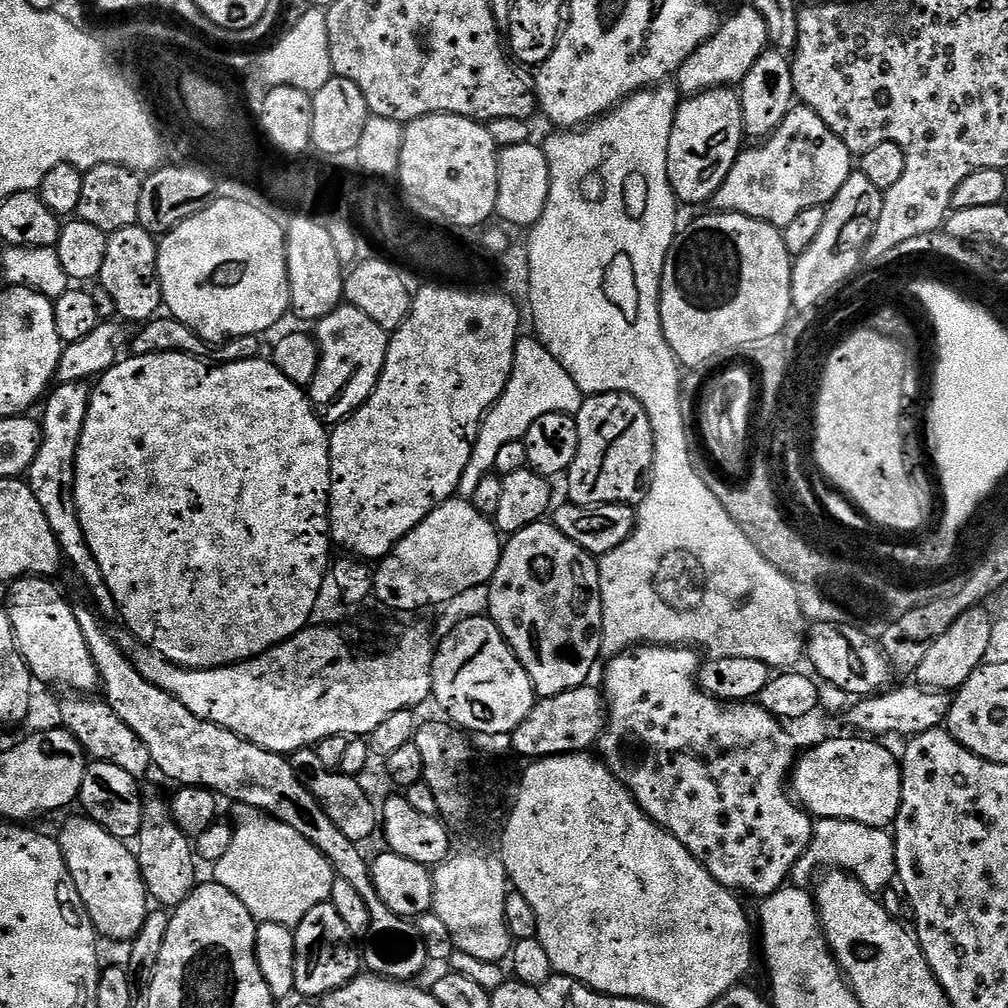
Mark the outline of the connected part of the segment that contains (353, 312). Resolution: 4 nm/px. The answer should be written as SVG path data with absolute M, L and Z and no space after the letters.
M347 302L315 321L314 328L320 361L310 385L310 399L321 421L335 426L363 406L368 401L368 395L375 390L390 336L382 326L378 326L378 322L374 322L374 318L366 318L362 310Z

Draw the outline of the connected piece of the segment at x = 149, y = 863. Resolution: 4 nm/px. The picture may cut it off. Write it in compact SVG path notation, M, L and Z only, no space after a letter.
M148 800L143 807L144 820L134 841L136 861L149 897L155 903L157 900L161 909L175 910L198 883L198 860L194 855L194 844L173 820L169 805L165 801L163 804L160 800Z

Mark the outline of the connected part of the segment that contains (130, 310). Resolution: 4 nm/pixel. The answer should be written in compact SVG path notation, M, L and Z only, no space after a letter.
M139 226L123 228L108 236L106 258L102 258L98 284L104 287L117 314L124 320L147 322L161 311L160 279L156 269L157 247L157 237Z

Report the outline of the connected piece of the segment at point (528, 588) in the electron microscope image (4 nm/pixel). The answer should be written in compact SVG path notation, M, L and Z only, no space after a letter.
M541 522L531 524L522 530L511 533L503 545L498 570L493 574L489 588L489 608L490 619L500 628L500 633L504 635L504 640L512 648L512 653L520 659L520 665L528 672L528 677L532 680L532 686L536 690L537 697L557 696L566 690L583 688L589 683L588 675L592 672L592 667L596 664L596 659L601 659L600 635L602 634L602 598L600 597L600 566L597 557L591 552L582 550L566 534L562 534L551 522Z

